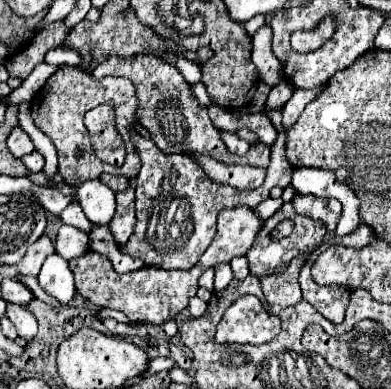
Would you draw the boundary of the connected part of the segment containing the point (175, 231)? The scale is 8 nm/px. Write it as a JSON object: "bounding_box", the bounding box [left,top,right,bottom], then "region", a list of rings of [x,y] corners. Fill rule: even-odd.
{"bounding_box":[119,133,293,269],"region":[[[133,133],[133,145],[141,157],[141,171],[135,179],[135,213],[137,225],[125,247],[119,247],[131,257],[143,259],[147,265],[163,269],[191,269],[203,251],[209,247],[215,235],[217,213],[225,207],[249,205],[257,207],[269,197],[269,191],[279,185],[287,187],[291,183],[293,167],[285,159],[285,135],[279,133],[275,143],[275,159],[267,171],[265,183],[257,191],[241,191],[227,185],[217,185],[207,179],[203,169],[189,159],[189,155],[165,155],[159,151],[151,139]]]}

